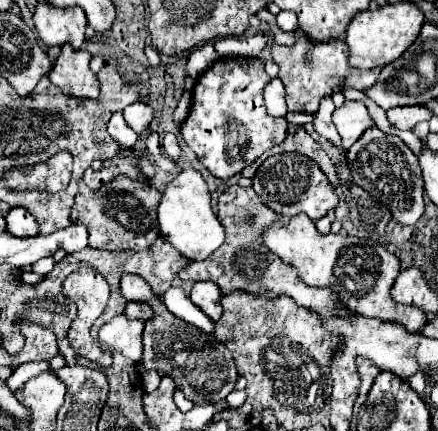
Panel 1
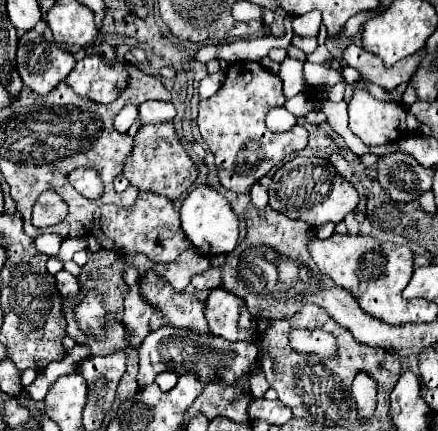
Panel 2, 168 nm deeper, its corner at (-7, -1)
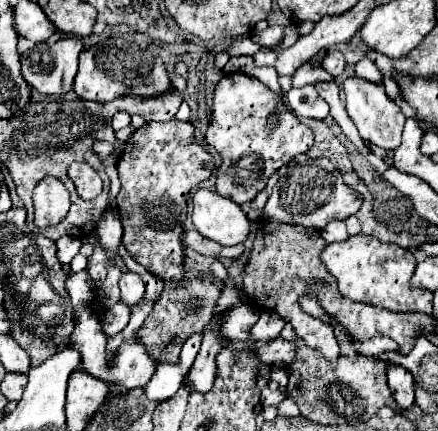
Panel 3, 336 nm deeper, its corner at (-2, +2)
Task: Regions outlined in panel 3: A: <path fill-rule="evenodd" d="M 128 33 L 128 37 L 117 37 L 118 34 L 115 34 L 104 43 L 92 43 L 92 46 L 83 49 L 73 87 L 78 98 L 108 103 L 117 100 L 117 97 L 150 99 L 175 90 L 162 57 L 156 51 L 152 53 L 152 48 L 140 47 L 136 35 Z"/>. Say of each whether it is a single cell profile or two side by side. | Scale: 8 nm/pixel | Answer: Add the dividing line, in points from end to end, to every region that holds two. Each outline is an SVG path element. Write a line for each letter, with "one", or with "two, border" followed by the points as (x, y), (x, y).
A: one

